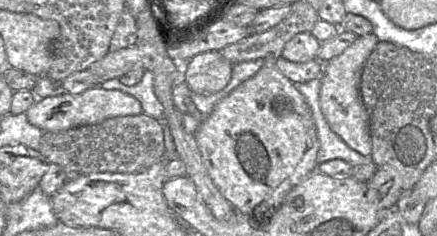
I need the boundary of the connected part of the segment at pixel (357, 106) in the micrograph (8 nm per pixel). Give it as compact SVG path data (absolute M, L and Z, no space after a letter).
M375 34L358 36L355 42L340 55L324 63L320 78L320 109L330 129L338 135L348 147L363 156L371 156L372 141L368 114L359 93L359 83L364 64L378 43Z

